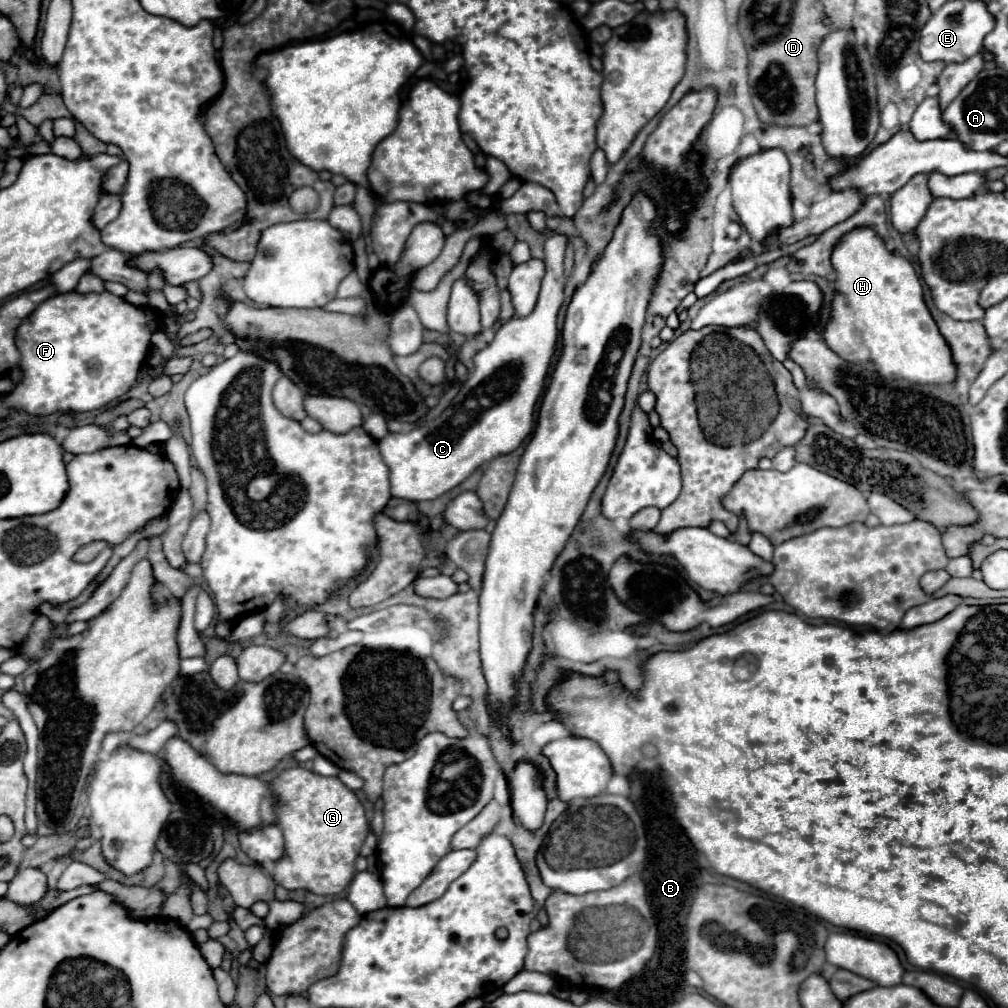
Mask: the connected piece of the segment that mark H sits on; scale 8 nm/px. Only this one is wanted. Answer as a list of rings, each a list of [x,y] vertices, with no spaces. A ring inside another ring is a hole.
[[[867,227],[853,229],[833,247],[837,297],[833,319],[823,331],[823,341],[845,361],[877,371],[881,377],[899,377],[917,385],[953,385],[957,379],[951,349],[939,333],[923,301],[923,285],[913,265],[891,251]]]

